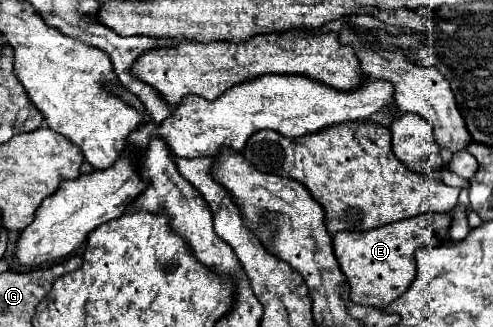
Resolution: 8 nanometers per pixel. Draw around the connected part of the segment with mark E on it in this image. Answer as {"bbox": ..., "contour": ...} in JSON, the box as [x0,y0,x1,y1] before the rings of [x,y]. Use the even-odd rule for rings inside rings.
{"bbox":[332,213,452,309],"contour":[[[422,213],[370,231],[342,231],[332,235],[334,255],[350,285],[350,301],[384,309],[402,295],[416,275],[414,253],[418,247],[434,245],[448,235],[452,217],[448,213]]]}

